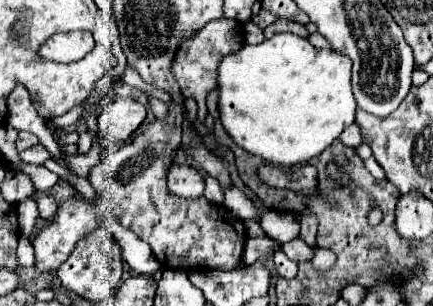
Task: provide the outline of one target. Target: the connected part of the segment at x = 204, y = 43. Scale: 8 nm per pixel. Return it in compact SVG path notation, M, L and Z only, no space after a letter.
M221 17L205 24L197 30L195 36L183 40L175 52L175 60L171 64L171 72L181 86L181 92L185 98L193 98L199 106L199 122L205 122L207 116L207 94L215 88L215 68L219 64L219 58L225 54L237 52L245 44L243 24L236 20Z

